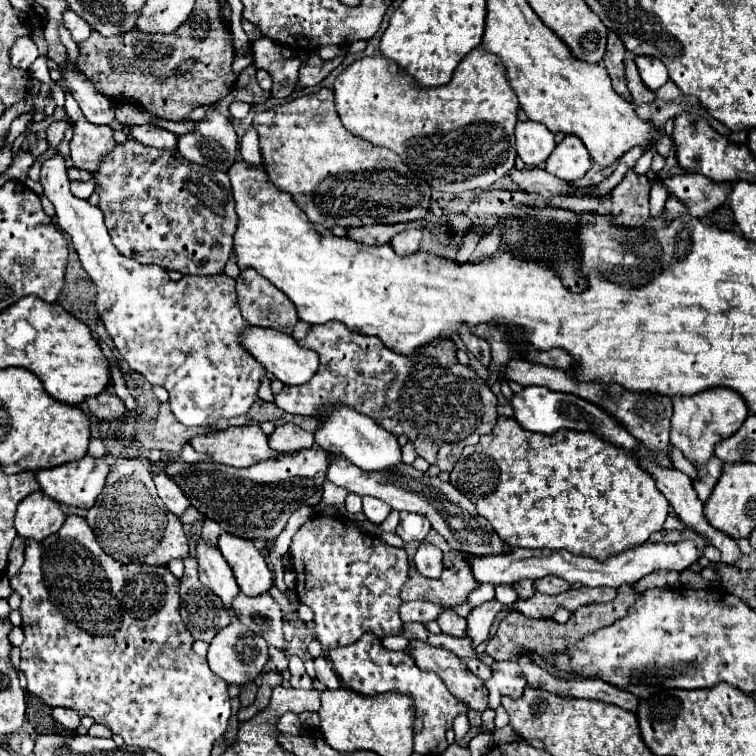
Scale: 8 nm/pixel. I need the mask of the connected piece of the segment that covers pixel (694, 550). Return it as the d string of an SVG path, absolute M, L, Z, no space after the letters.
M682 540L682 542L644 542L640 546L634 546L630 550L624 550L622 554L610 556L606 562L598 562L594 558L586 556L574 556L566 550L522 550L514 548L510 554L498 554L498 556L484 556L484 558L470 558L472 572L478 582L490 582L490 584L512 584L522 578L538 580L544 576L560 576L568 580L570 584L584 584L584 586L610 586L620 588L622 584L636 584L640 578L656 572L684 572L694 562L698 562L698 546L694 540Z

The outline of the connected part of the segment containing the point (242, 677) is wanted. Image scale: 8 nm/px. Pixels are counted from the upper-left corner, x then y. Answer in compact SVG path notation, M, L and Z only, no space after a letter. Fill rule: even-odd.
M232 620L230 626L222 628L214 640L210 642L208 648L208 664L212 668L214 674L218 674L220 678L224 678L228 684L244 684L248 680L254 680L262 668L266 666L268 660L268 644L262 642L262 638L250 638L244 634L246 626L242 626L242 622Z

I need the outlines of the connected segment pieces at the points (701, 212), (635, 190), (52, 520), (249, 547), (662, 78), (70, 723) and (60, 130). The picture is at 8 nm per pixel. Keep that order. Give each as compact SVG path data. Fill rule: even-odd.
M690 172L660 178L660 182L668 188L670 196L680 200L688 208L690 216L700 220L722 208L734 186L726 182L710 182L710 178Z
M630 170L612 190L612 224L622 228L642 226L642 222L648 218L648 194L650 180L646 176L636 176Z
M42 492L26 496L18 504L16 512L16 532L20 538L44 540L54 534L66 520L66 514L60 510L60 504L52 498L46 498Z
M222 532L218 538L218 548L230 564L242 594L258 596L272 588L272 574L254 542Z
M638 56L638 58L636 58L636 66L638 66L638 72L640 72L642 82L644 82L652 92L656 92L656 90L668 80L668 70L666 70L666 66L662 64L662 60L658 60L658 58Z
M54 708L52 710L52 716L56 722L60 722L64 728L70 728L70 730L76 730L80 726L80 716L70 710L70 708Z
M52 122L52 124L46 128L46 142L48 142L50 148L58 148L58 142L64 138L66 128L70 128L68 122Z

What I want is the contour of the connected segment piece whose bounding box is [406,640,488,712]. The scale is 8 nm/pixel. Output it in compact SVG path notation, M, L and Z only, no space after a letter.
M410 640L406 652L410 652L416 658L420 670L436 672L448 686L450 694L460 702L464 702L470 710L476 712L486 710L488 698L486 698L484 682L478 676L474 676L466 668L466 662L458 660L454 652L430 646L420 640Z

